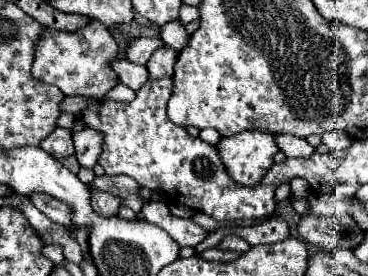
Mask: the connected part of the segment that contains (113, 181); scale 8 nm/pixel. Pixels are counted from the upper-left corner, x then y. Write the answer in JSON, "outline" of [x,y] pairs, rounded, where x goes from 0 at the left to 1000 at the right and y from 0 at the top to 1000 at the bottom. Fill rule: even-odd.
{"outline":[[[291,630],[269,638],[269,645],[258,638],[253,659],[242,667],[242,681],[247,688],[258,681],[258,688],[274,688],[274,696],[296,696],[302,710],[329,717],[329,739],[356,754],[367,775],[383,768],[383,746],[394,739],[389,710],[378,703],[383,674],[351,638],[291,638]]]}

